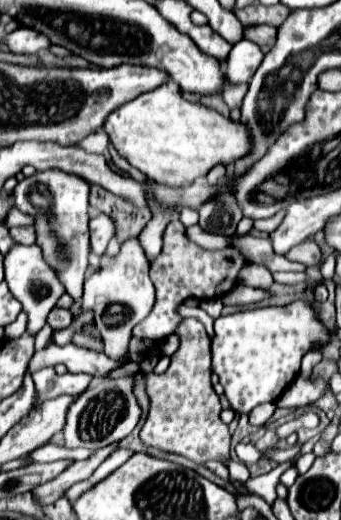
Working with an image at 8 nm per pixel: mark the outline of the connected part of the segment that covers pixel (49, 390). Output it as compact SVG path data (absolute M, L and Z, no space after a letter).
M45 367L33 373L33 381L37 389L37 405L41 405L43 399L55 399L57 395L81 395L81 391L85 391L85 387L91 383L91 375L57 375L53 367Z

